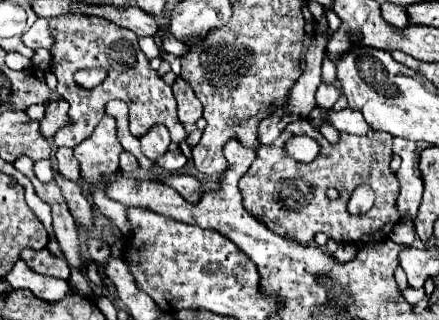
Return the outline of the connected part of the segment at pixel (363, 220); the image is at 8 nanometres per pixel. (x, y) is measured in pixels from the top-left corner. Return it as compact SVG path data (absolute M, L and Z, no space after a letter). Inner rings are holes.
M307 120L293 122L273 144L257 150L255 162L251 164L249 172L239 180L245 210L251 212L255 218L263 220L263 224L267 224L267 228L271 228L275 234L293 238L299 244L313 244L315 234L319 232L327 234L339 244L361 244L365 242L365 238L383 238L393 230L395 222L399 220L395 208L399 182L389 170L389 162L393 158L391 140L393 136L383 132L373 132L371 138L341 132L339 142L329 144L319 130L311 128ZM297 134L307 134L315 138L321 146L319 156L311 164L301 164L285 152L285 140ZM361 184L367 184L375 190L375 206L367 214L351 216L345 206L351 192ZM327 188L335 188L339 192L339 198L329 200ZM389 216L393 216L393 224Z

